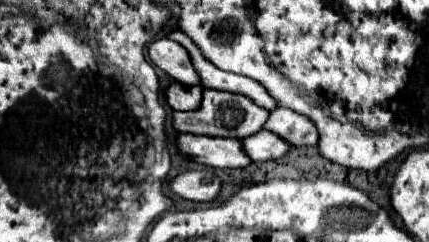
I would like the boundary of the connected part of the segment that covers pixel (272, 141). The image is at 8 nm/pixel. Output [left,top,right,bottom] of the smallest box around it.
[241,129,289,161]

